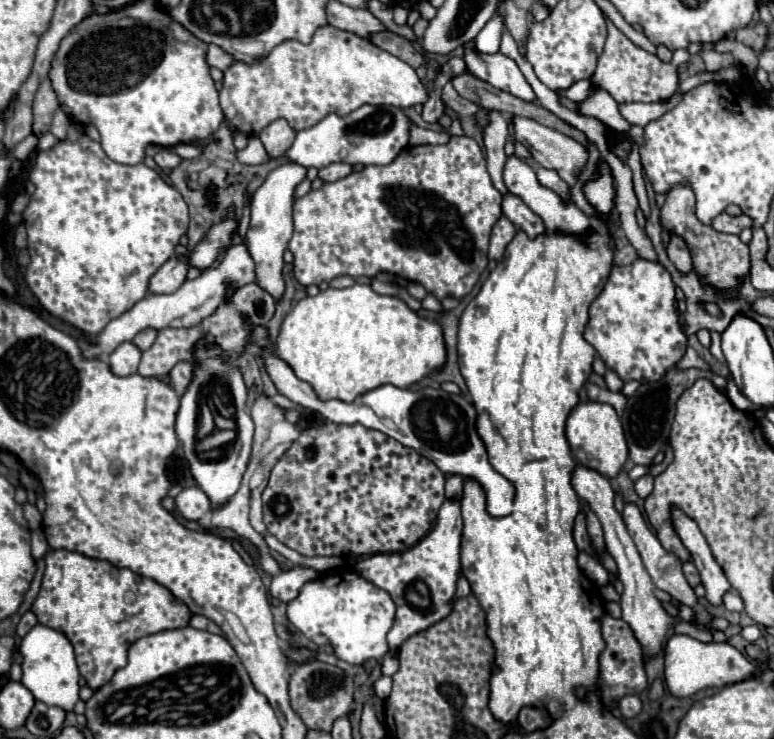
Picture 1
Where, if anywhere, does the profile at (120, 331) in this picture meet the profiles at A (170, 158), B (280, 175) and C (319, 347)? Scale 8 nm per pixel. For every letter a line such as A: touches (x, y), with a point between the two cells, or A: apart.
A: apart
B: touches (253, 260)
C: apart

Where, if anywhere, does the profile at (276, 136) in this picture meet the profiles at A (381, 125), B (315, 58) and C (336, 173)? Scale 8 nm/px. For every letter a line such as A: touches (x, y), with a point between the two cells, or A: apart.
A: touches (290, 145)
B: touches (277, 119)
C: apart

